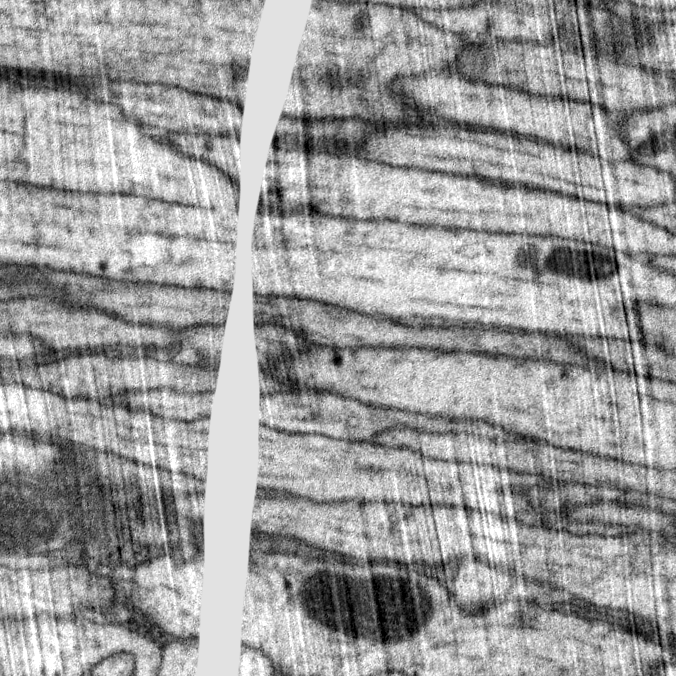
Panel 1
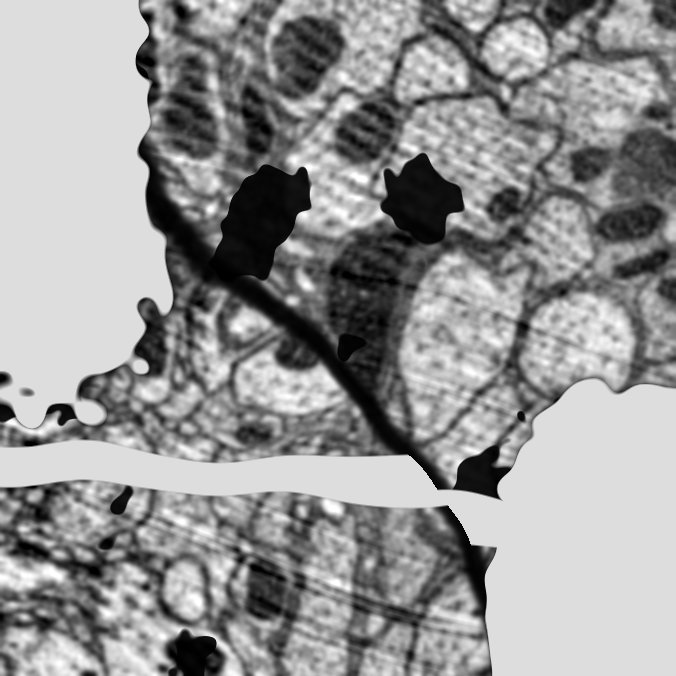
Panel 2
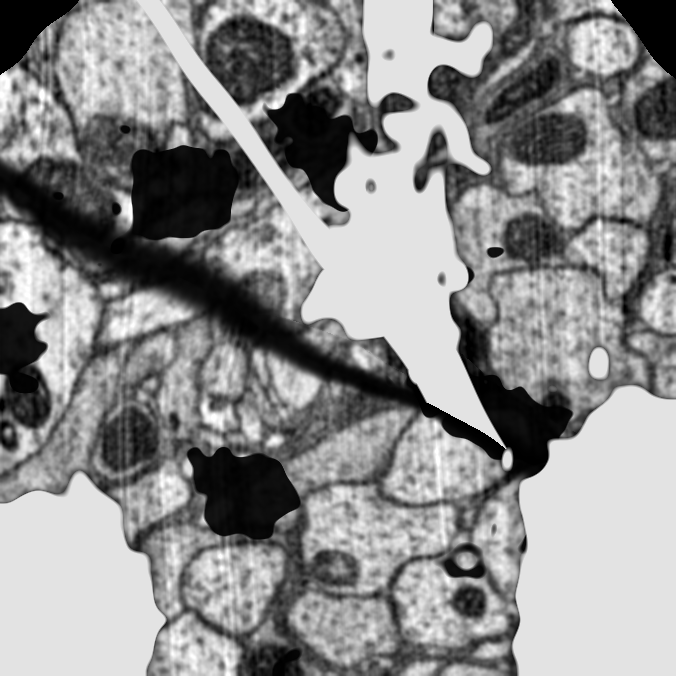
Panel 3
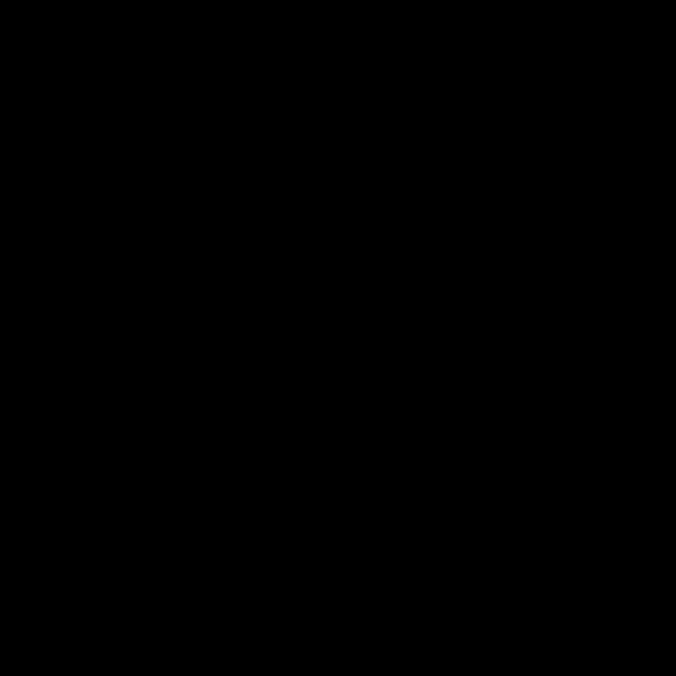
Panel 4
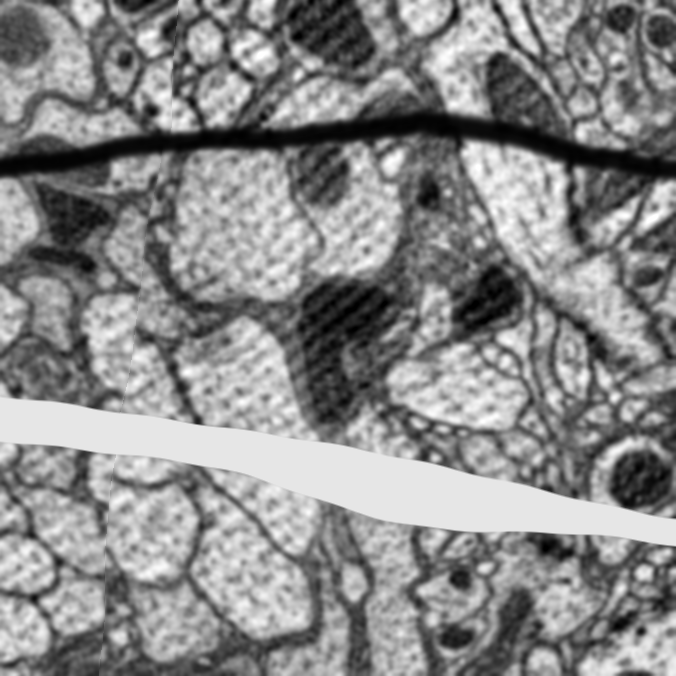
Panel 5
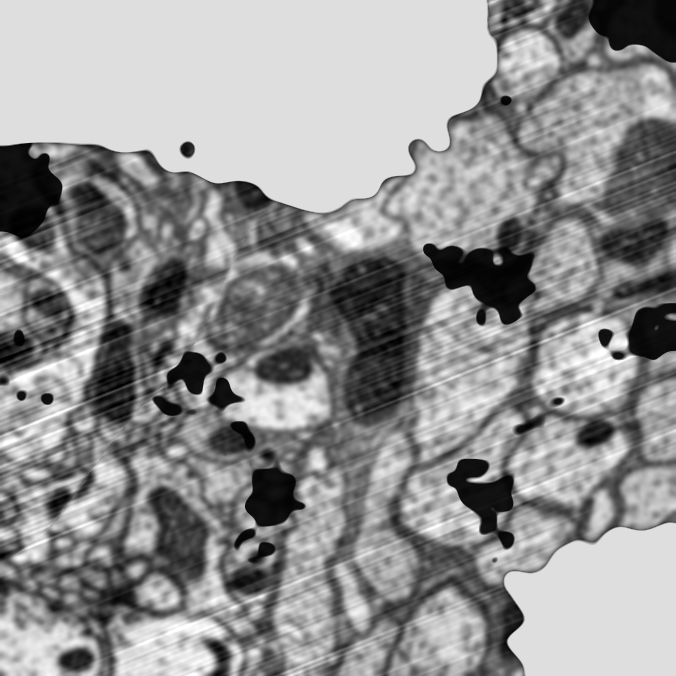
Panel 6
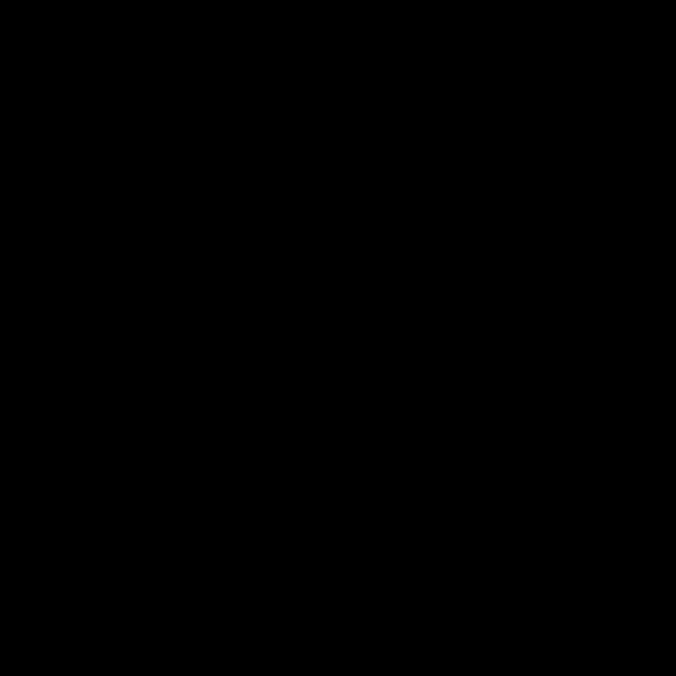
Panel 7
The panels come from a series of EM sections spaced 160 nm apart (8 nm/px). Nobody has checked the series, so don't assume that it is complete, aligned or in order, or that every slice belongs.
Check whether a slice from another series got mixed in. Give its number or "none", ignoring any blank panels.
1

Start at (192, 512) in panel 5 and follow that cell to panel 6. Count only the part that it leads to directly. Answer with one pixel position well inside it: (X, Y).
(560, 461)

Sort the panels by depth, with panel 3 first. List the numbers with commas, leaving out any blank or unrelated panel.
3, 2, 6, 5

